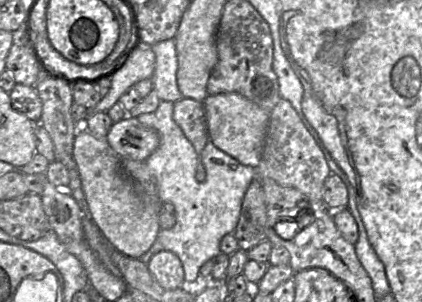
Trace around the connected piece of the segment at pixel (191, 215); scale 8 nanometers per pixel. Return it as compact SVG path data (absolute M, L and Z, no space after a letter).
M173 38L158 42L151 46L151 49L155 54L155 69L150 79L153 84L153 90L156 91L161 101L154 112L142 114L137 117L137 120L141 124L156 130L159 135L158 148L145 162L156 178L161 200L174 205L176 223L171 229L161 229L153 245L139 259L147 264L154 254L163 250L171 251L180 258L184 269L185 282L190 283L198 277L200 268L205 262L222 253L220 251L222 238L228 233L234 233L239 221L244 195L251 181L256 177L256 169L241 164L229 154L221 151L210 139L208 139L201 152L197 152L194 149L191 142L173 119L174 103L183 98L177 86L178 60L175 40Z

